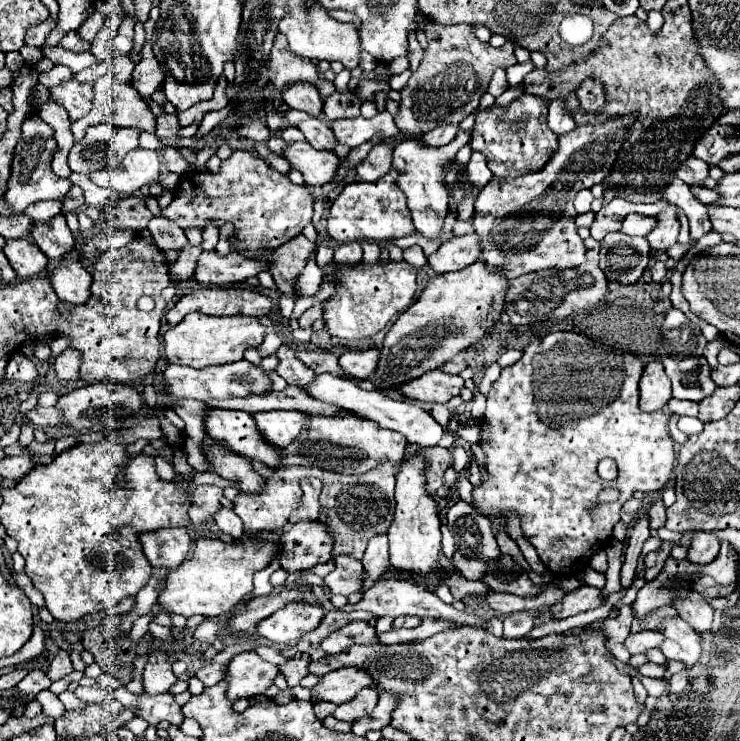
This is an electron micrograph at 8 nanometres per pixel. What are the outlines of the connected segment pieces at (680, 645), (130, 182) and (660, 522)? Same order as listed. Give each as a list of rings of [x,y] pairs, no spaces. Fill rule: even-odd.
[[[667,618],[659,630],[665,634],[659,650],[667,660],[679,660],[687,666],[695,666],[701,658],[701,636],[687,626],[681,618]]]
[[[137,148],[131,150],[131,154],[127,154],[119,166],[107,166],[105,170],[89,174],[89,178],[121,196],[131,196],[145,184],[155,182],[155,176],[160,175],[160,160],[157,152]]]
[[[657,500],[657,502],[649,508],[649,526],[657,530],[657,528],[665,526],[665,520],[667,520],[667,516],[665,516],[665,506],[663,506],[661,500]]]

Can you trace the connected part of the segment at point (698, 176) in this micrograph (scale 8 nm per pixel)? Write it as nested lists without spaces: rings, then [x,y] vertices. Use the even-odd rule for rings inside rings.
[[[687,158],[679,170],[677,170],[677,178],[687,182],[689,186],[703,186],[703,180],[709,176],[709,166],[707,162],[701,162],[699,158]]]

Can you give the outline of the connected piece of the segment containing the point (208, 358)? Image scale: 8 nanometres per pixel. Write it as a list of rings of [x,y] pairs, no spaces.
[[[199,312],[187,314],[183,322],[169,328],[163,334],[163,354],[169,364],[183,364],[191,368],[205,368],[213,364],[227,364],[243,358],[247,346],[259,346],[265,338],[265,328],[257,318],[251,316],[233,316],[233,318],[215,318]]]

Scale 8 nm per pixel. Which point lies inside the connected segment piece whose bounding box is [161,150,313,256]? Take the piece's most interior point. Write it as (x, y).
(267, 209)

